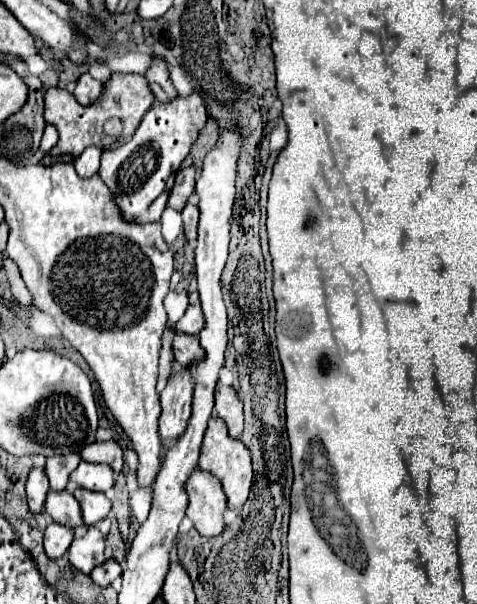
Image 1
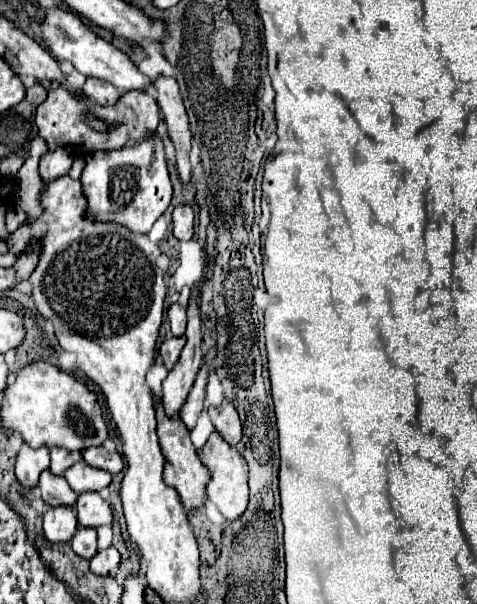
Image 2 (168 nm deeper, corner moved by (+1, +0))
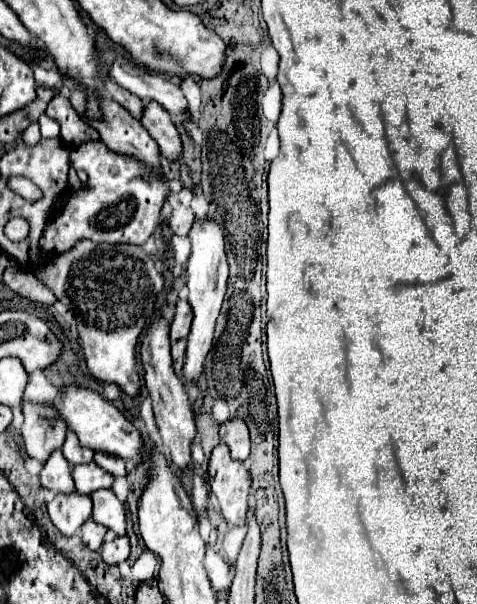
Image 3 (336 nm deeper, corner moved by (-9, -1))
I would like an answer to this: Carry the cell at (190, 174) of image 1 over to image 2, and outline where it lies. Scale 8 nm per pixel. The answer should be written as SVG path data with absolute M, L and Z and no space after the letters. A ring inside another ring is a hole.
M158 78L154 82L154 98L164 114L164 122L168 126L170 138L176 148L176 166L182 182L190 180L190 126L188 126L188 114L182 104L182 96L178 90L178 84L174 78Z

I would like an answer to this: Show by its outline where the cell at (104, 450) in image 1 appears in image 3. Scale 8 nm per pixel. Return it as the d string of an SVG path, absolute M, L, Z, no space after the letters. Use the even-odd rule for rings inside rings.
M96 453L94 455L94 463L100 465L104 471L108 471L110 475L126 475L126 463L122 457L116 455L106 455L106 453Z

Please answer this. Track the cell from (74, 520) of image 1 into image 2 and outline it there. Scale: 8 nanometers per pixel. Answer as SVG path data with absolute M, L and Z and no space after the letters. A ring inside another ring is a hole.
M44 470L40 474L38 488L42 490L42 500L50 506L74 506L76 494L72 488L68 488L64 476L56 476L50 470Z

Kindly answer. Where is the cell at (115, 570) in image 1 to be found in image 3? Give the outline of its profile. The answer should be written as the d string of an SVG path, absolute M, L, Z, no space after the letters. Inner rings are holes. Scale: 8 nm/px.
M116 537L114 541L104 543L104 545L100 547L100 553L102 553L102 559L104 559L108 565L118 565L118 563L126 561L128 555L130 555L128 537Z

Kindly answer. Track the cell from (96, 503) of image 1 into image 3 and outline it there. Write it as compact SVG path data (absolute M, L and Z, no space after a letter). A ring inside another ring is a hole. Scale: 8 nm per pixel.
M98 489L90 495L94 501L94 521L104 525L106 529L114 531L116 535L124 535L126 529L126 515L122 513L122 503L112 493L112 489Z

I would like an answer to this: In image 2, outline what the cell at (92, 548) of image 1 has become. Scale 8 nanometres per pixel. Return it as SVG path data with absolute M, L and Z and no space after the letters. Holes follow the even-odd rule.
M78 528L78 532L70 540L70 544L72 544L72 550L78 556L90 560L98 552L98 548L96 548L96 530L94 528Z

